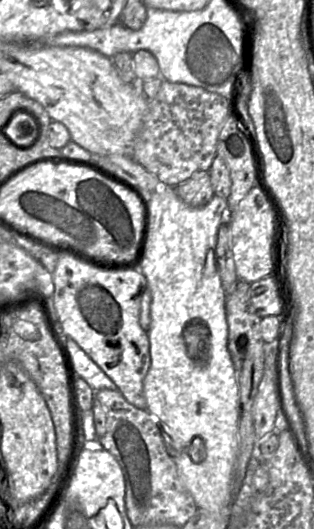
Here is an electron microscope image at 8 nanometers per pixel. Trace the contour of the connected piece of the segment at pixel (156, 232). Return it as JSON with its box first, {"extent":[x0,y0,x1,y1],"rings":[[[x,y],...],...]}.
{"extent":[139,184,239,512],"rings":[[[160,184],[155,191],[147,196],[149,199],[149,228],[145,254],[139,263],[141,265],[140,271],[145,275],[147,287],[150,288],[152,294],[151,325],[148,331],[151,364],[143,382],[143,392],[147,404],[146,410],[158,417],[180,438],[182,442],[182,452],[174,457],[174,461],[178,469],[179,477],[183,485],[193,496],[197,508],[209,512],[228,510],[233,501],[233,476],[238,447],[239,387],[233,362],[227,348],[228,325],[225,311],[226,294],[222,287],[215,256],[218,229],[227,217],[227,200],[214,195],[205,206],[194,208],[185,204],[178,197],[175,186],[164,184]]]}

